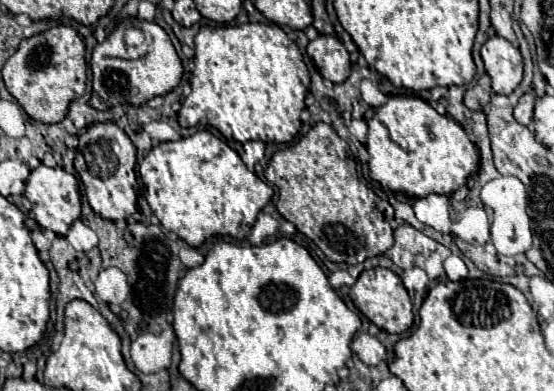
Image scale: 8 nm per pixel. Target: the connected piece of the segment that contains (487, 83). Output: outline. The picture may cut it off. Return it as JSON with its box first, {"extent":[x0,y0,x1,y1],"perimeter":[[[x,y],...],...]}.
{"extent":[465,74,491,110],"perimeter":[[[485,74],[479,78],[479,82],[475,86],[471,86],[467,92],[465,92],[465,106],[469,110],[483,110],[483,106],[489,104],[491,100],[491,78]]]}

